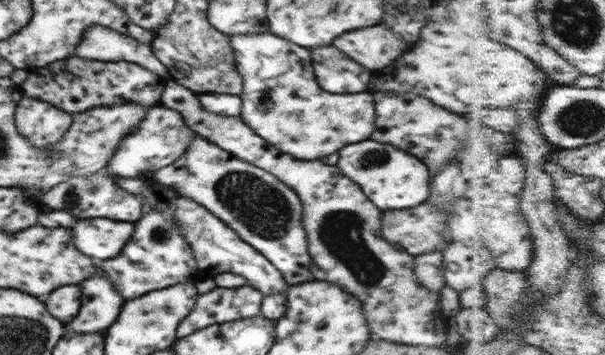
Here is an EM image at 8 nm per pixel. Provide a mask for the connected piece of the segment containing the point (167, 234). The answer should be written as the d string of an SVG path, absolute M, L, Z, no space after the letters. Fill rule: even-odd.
M152 210L148 215L134 222L134 238L126 244L126 250L118 258L98 260L98 266L112 280L114 288L128 300L142 296L150 290L160 290L178 282L186 282L186 274L194 273L194 256L189 243L183 237L179 222L162 211ZM148 266L148 268L134 268Z

